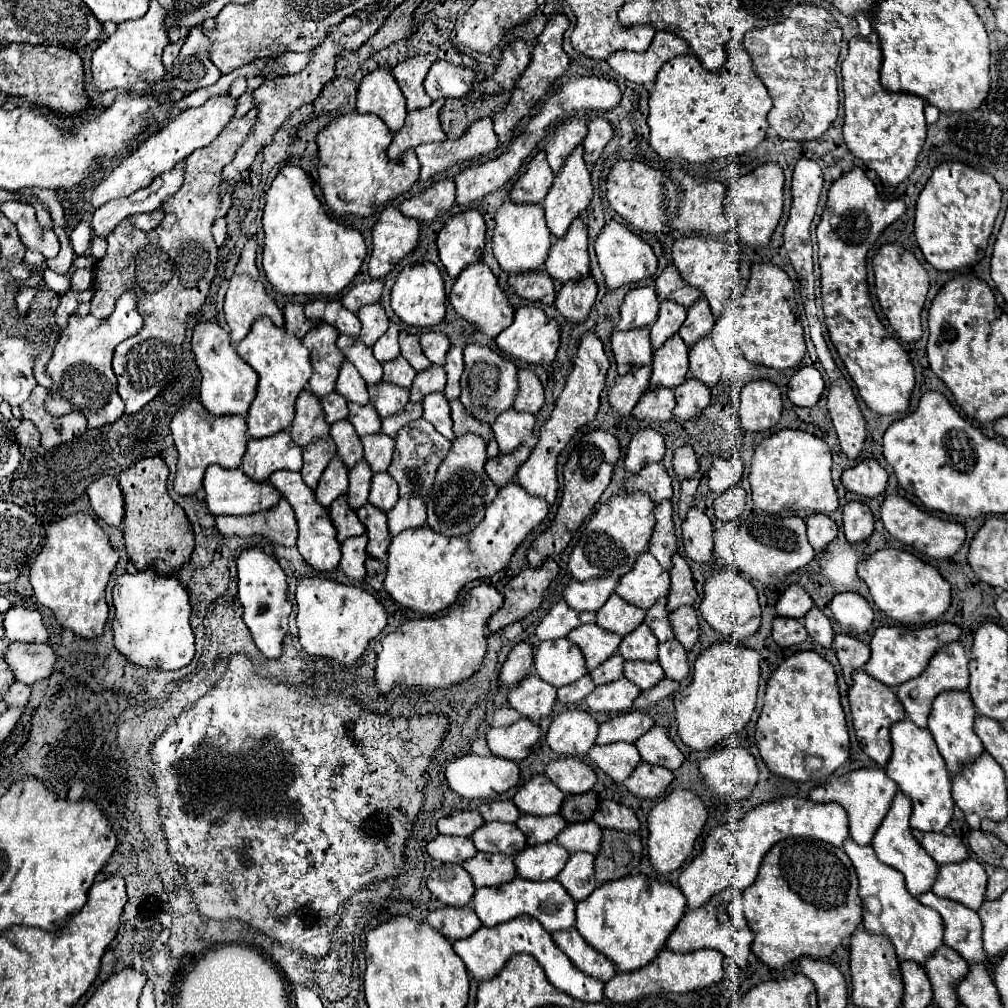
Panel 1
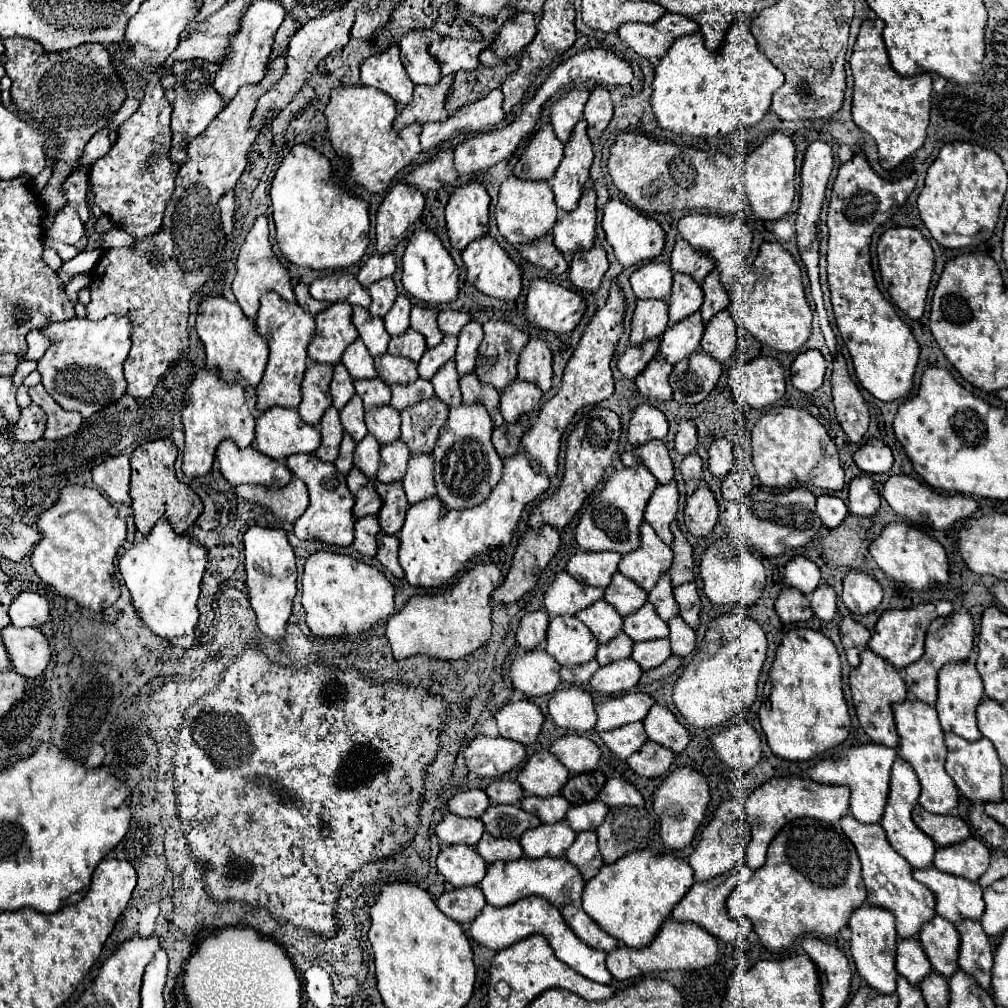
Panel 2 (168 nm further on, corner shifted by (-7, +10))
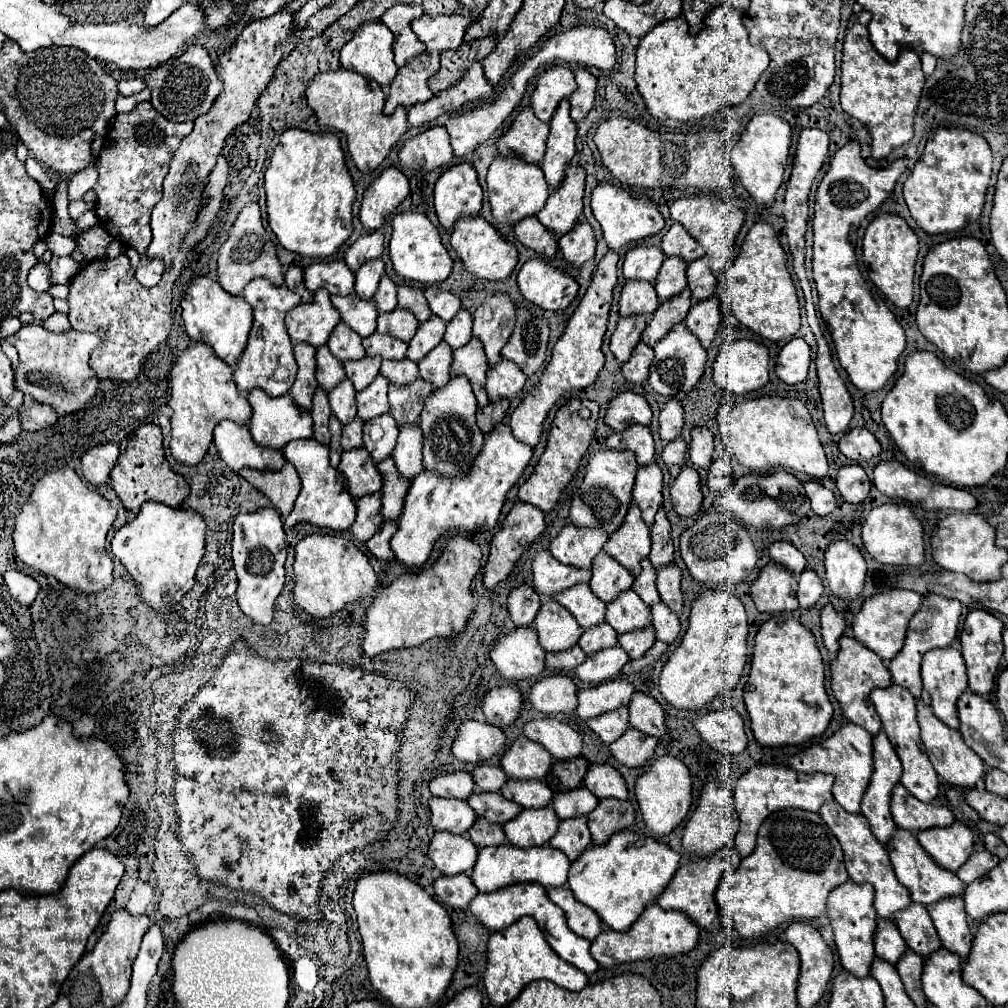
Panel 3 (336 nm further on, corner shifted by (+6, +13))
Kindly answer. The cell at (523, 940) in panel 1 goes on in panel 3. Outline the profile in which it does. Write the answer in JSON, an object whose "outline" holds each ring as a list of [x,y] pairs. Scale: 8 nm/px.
{"outline":[[[525,882],[525,884],[513,884],[513,886],[507,886],[503,890],[497,890],[497,892],[489,892],[489,894],[477,894],[471,904],[469,904],[469,910],[473,912],[473,916],[485,926],[489,928],[491,932],[499,932],[499,930],[505,930],[507,926],[511,926],[515,920],[523,918],[523,916],[531,916],[535,918],[535,922],[539,924],[539,928],[543,930],[545,934],[545,940],[547,944],[555,950],[555,954],[559,958],[563,958],[565,962],[569,962],[571,966],[579,968],[581,972],[585,974],[593,974],[599,964],[595,962],[595,958],[591,956],[589,952],[589,946],[591,942],[577,936],[575,932],[569,930],[569,926],[565,924],[565,914],[559,906],[555,906],[549,898],[547,898],[547,892],[543,886],[539,884],[531,884],[531,882]]]}

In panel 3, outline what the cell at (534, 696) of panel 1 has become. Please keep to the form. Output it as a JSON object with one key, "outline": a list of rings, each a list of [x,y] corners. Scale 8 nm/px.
{"outline":[[[517,628],[503,636],[491,650],[497,672],[509,682],[539,678],[545,668],[545,650],[539,646],[535,628]]]}

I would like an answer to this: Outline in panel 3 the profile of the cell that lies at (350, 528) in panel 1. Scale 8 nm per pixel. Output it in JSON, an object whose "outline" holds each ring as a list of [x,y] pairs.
{"outline":[[[359,448],[355,452],[343,452],[337,470],[345,474],[349,484],[349,494],[355,500],[371,496],[381,490],[381,476],[371,456],[367,456],[365,448]]]}

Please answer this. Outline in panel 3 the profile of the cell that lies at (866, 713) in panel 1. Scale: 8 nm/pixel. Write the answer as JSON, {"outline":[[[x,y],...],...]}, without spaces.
{"outline":[[[843,636],[843,640],[839,640],[839,646],[841,648],[839,648],[837,658],[831,662],[831,690],[833,690],[833,696],[841,704],[843,714],[853,724],[865,728],[867,732],[871,732],[875,736],[881,730],[881,720],[879,720],[879,714],[869,700],[869,694],[875,688],[887,688],[891,684],[889,670],[885,668],[883,660],[873,650],[865,648],[855,638]]]}

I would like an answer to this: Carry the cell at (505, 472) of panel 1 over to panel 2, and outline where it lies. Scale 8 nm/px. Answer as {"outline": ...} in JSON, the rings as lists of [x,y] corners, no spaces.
{"outline":[[[522,415],[516,423],[504,423],[500,427],[494,427],[492,443],[502,459],[514,455],[520,449],[520,437],[528,427],[530,427],[530,419],[526,415]]]}

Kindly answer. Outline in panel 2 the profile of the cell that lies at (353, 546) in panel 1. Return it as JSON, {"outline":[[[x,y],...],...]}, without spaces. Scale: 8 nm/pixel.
{"outline":[[[366,515],[356,519],[356,537],[354,537],[354,547],[366,555],[366,557],[374,557],[376,555],[376,535],[380,531],[380,523],[376,519],[376,515]]]}

